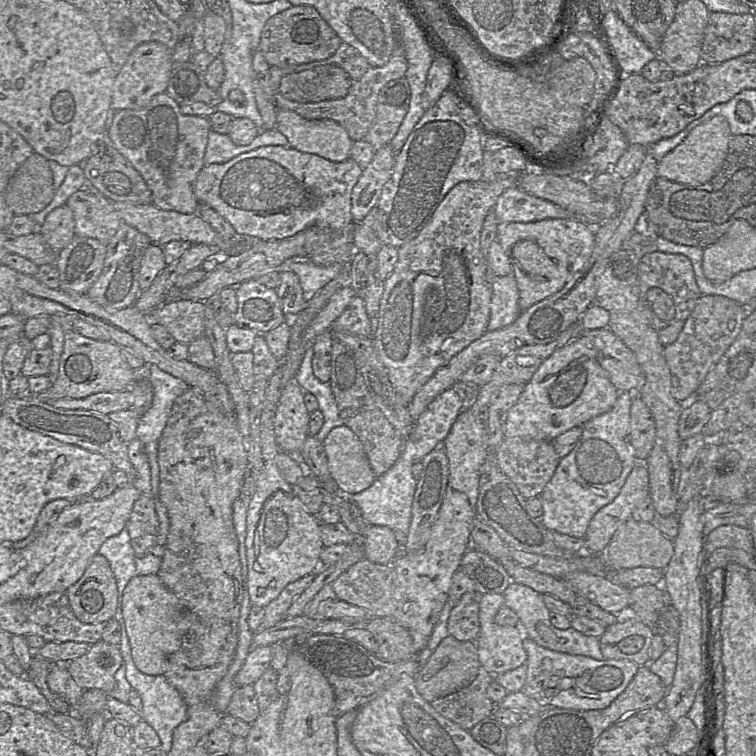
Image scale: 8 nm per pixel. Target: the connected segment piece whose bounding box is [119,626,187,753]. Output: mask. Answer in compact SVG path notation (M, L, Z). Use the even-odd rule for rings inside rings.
M121 626L119 647L123 657L123 663L126 667L126 679L141 697L143 704L141 718L156 731L161 741L160 748L168 753L172 746L174 729L187 717L187 705L181 694L167 682L164 675L147 675L137 669L132 658L131 647L125 626Z

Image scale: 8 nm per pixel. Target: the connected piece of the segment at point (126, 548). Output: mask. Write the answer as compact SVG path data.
M124 528L118 535L108 538L99 548L98 554L107 558L110 563L110 567L117 582L118 596L120 596L121 604L121 596L126 585L134 576L136 576L136 554L131 545L130 535L127 529Z

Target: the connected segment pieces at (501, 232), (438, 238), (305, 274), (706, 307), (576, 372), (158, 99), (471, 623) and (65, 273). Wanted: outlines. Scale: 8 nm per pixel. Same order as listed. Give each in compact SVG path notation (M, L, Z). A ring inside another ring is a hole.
M576 218L499 223L496 241L509 259L519 291L519 308L524 312L559 292L583 269L594 248L595 228Z
M517 175L500 176L493 182L457 184L417 237L398 248L398 261L392 274L384 280L378 317L373 321L373 344L395 391L408 404L441 366L487 331L492 285L487 280L488 262L481 249L481 233L485 217L493 210L498 197L516 184Z
M299 260L287 263L284 269L298 276L306 304L321 288L339 275L342 267L343 265L338 263L322 266L310 260Z
M702 295L687 318L678 338L664 347L671 376L671 394L679 402L695 396L711 368L739 335L748 308L728 297Z
M576 338L548 357L530 381L524 385L519 400L508 411L504 436L505 438L526 438L552 442L563 433L610 411L620 393L597 361L596 352L591 348L591 342Z
M166 92L160 93L153 97L150 103L141 109L122 109L116 112L111 126L108 130L108 135L117 149L117 151L141 174L144 178L147 186L149 187L152 194L152 203L162 210L176 211L183 214L197 213L199 202L194 194L194 182L200 172L200 170L205 166L203 158L208 142L208 134L211 130L211 124L208 117L201 116L190 116L184 115L180 111L180 105L171 98Z
M477 592L463 595L448 619L449 635L459 641L475 641L479 635L479 597Z
M75 237L57 256L60 290L86 295L101 274L107 243Z

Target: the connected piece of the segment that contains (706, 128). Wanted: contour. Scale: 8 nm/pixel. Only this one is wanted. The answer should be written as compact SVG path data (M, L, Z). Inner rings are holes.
M715 116L695 127L687 137L668 152L657 165L657 177L685 185L701 185L710 181L722 168L731 137L728 121Z

